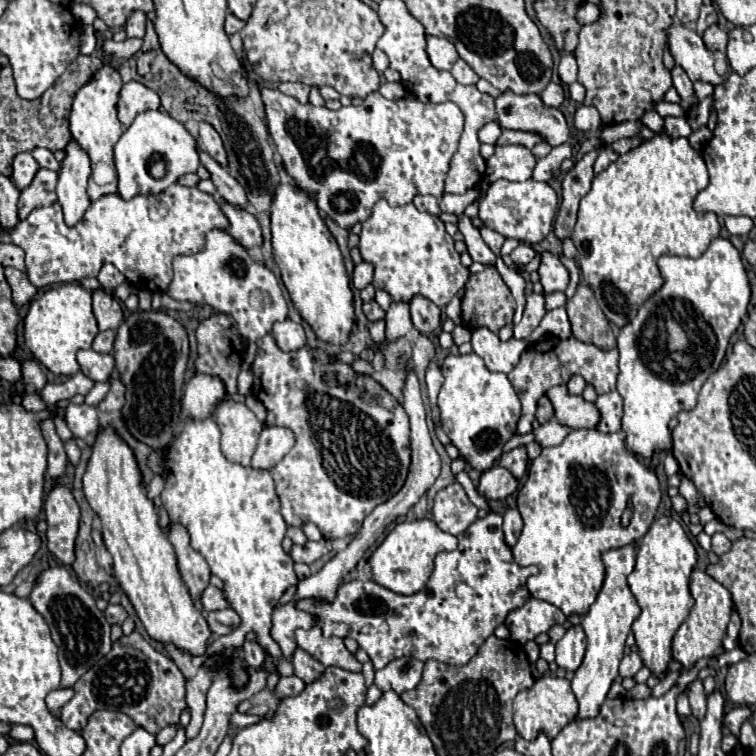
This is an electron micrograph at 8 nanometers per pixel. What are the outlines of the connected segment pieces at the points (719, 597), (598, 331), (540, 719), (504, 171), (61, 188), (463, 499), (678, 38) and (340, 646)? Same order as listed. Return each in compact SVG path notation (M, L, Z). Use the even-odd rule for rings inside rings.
M694 570L690 576L690 592L694 598L694 606L690 610L688 620L676 630L672 640L672 658L678 660L684 668L690 668L696 660L722 654L722 638L726 634L726 626L732 614L732 596L730 592L710 578L702 570Z
M580 284L576 294L568 300L566 312L572 324L572 334L582 342L592 342L600 348L614 348L616 336L596 304L594 292L590 286Z
M542 676L534 682L532 688L518 692L518 696L514 698L514 724L524 740L534 740L540 732L544 732L552 740L566 724L574 720L576 712L578 704L572 694L570 682L566 678Z
M520 144L496 146L494 156L486 160L486 182L504 180L528 180L536 166L536 158L532 152Z
M70 140L64 152L66 152L66 158L62 160L56 194L64 210L66 224L74 226L84 218L90 206L86 188L88 188L88 176L92 168L90 168L88 154L84 152L84 148L80 148L80 144L76 144L76 140Z
M454 482L440 490L434 498L432 516L440 530L458 536L476 520L478 508L468 500L464 488Z
M672 24L668 30L668 44L676 64L686 70L690 80L702 80L714 86L724 82L714 70L716 54L706 50L702 38L694 30L684 28L682 24Z
M314 624L310 630L296 630L296 644L304 648L308 654L312 654L318 662L324 666L340 666L350 672L360 672L362 664L356 660L354 654L348 652L342 638L326 638L318 624Z

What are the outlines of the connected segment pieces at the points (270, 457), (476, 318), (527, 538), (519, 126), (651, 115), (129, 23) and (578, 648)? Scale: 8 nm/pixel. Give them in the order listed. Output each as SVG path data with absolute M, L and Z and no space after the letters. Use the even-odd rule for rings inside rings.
M266 426L260 434L258 448L252 456L252 468L270 470L276 462L280 462L294 446L296 438L290 428L284 426Z
M494 266L486 268L480 274L470 276L470 280L466 282L466 288L464 288L464 298L462 298L462 324L464 324L464 328L468 328L468 330L488 328L490 332L498 334L498 330L502 326L512 324L514 310L516 310L516 300Z
M580 428L580 430L572 430L566 440L560 444L560 446L552 446L552 448L544 448L542 454L530 462L530 468L528 468L528 478L524 482L524 486L520 488L518 492L518 510L522 514L522 520L524 520L524 528L522 528L522 534L518 538L518 542L512 546L512 554L514 554L514 560L516 564L520 566L528 566L528 564L534 564L538 566L538 574L536 576L530 576L526 586L530 590L530 596L532 598L540 598L540 600L546 600L554 606L558 606L566 616L572 616L572 614L578 614L578 616L584 616L588 612L588 608L594 604L600 588L602 588L602 582L604 582L604 560L602 560L602 554L608 552L608 550L616 550L616 548L624 548L626 544L636 544L650 528L650 524L654 521L656 516L656 510L658 510L658 504L660 504L662 498L662 490L656 476L656 472L648 466L644 466L632 452L628 452L628 446L624 444L624 430L616 432L616 434L602 434L598 430L586 430L586 428ZM632 504L632 520L628 526L622 526L622 514L626 510L626 506Z
M510 90L496 98L498 124L510 130L530 130L546 136L552 147L568 140L568 126L560 110L544 106L538 94L518 96Z
M652 110L652 112L646 112L642 118L640 118L640 122L642 124L646 124L652 132L662 132L664 130L664 120L658 116L658 112L656 110Z
M136 10L136 12L132 12L132 16L128 16L128 20L124 24L124 30L130 38L132 36L134 38L144 38L144 24L146 24L146 14Z
M572 626L570 630L566 630L564 638L556 644L556 664L564 670L574 672L584 658L584 650L586 650L586 636L582 626Z

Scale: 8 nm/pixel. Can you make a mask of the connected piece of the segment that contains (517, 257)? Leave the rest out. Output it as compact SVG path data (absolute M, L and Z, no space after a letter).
M518 244L518 246L512 250L512 254L510 254L510 258L514 260L514 264L528 264L534 256L536 256L536 252L534 252L534 248L528 246L528 244Z

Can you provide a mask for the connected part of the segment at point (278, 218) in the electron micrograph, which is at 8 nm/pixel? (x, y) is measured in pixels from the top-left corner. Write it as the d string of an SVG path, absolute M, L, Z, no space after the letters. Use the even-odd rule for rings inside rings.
M280 184L272 202L272 248L274 260L280 268L282 282L290 294L292 304L308 322L318 340L342 346L350 340L356 316L350 278L344 268L340 248L318 214L316 202L302 190Z

